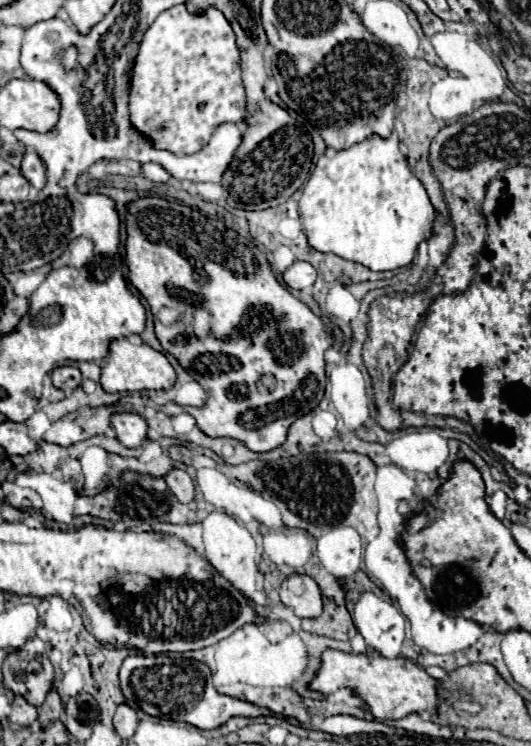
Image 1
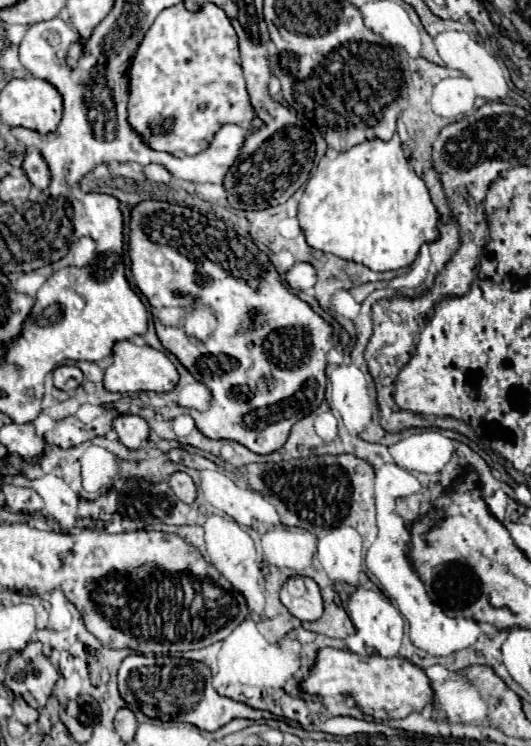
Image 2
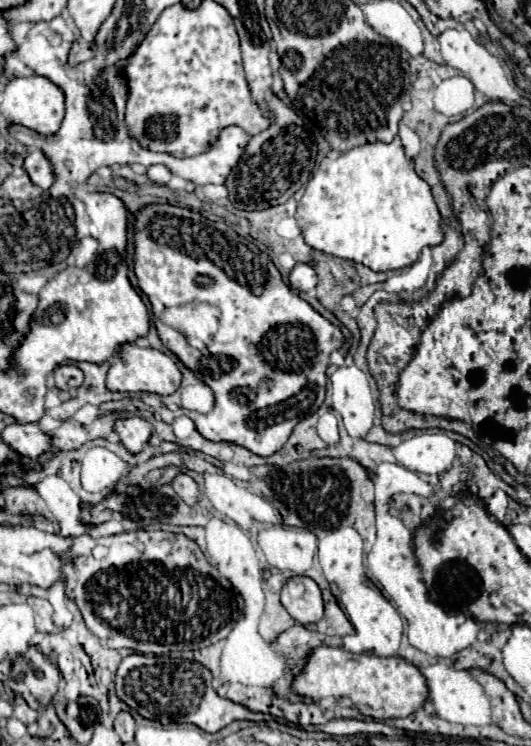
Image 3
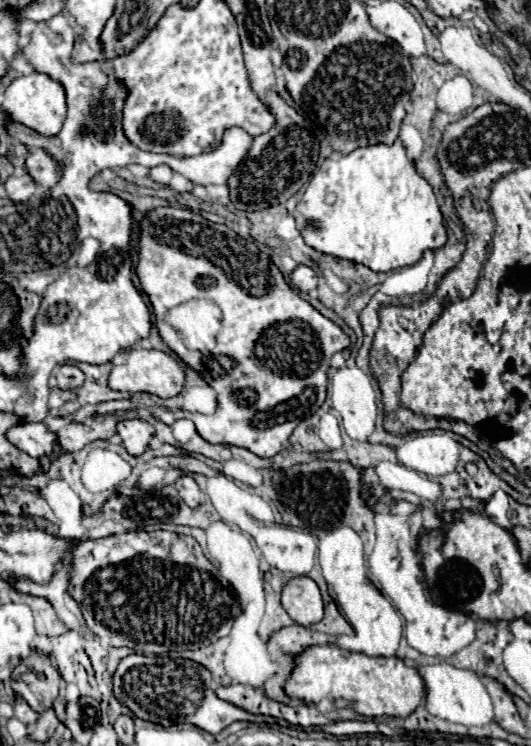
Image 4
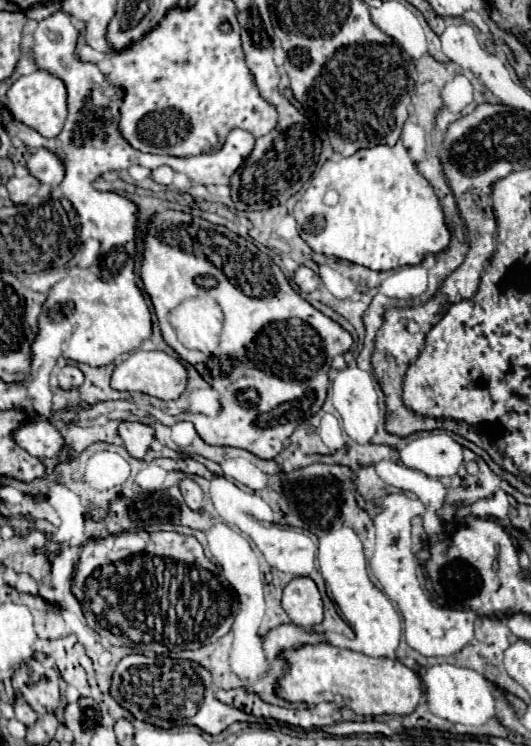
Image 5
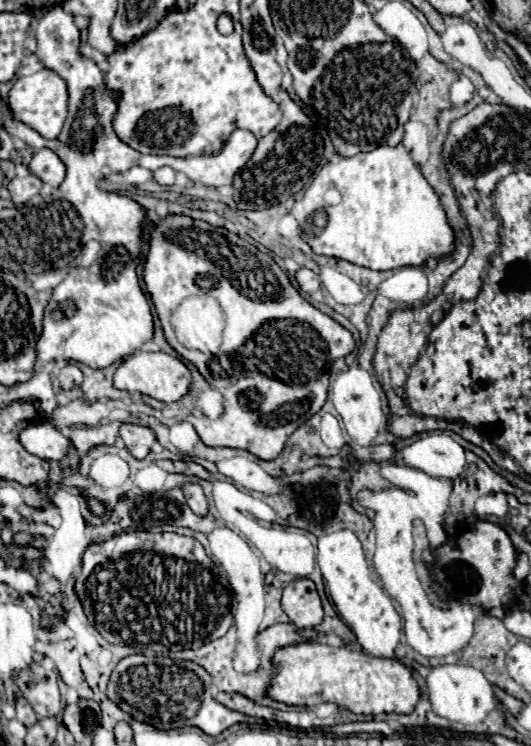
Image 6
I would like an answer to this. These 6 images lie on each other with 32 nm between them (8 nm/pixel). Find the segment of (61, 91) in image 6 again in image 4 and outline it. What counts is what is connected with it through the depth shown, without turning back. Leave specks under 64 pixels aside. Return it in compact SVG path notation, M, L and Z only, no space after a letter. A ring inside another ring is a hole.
M32 72L30 76L16 78L4 94L2 112L6 112L14 122L20 122L20 124L36 130L42 136L56 136L56 132L60 132L60 128L64 124L64 116L66 116L64 86L58 80L52 80L48 74L42 74L42 72Z

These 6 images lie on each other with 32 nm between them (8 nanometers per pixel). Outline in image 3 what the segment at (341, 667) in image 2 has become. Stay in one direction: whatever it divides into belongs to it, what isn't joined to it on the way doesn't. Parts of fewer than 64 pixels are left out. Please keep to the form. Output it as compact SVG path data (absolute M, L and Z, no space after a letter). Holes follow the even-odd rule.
M318 646L314 648L300 674L294 676L290 690L302 698L310 698L314 702L322 698L348 698L352 706L372 718L406 718L424 706L428 698L428 686L420 670L404 658L380 658L370 654L352 654L344 648Z

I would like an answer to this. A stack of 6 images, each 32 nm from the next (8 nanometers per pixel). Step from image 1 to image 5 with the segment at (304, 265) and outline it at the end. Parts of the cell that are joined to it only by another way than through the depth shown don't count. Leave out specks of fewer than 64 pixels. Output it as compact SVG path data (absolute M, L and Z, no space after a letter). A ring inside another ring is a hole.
M300 266L294 274L294 282L302 292L314 292L320 286L320 276L306 266Z

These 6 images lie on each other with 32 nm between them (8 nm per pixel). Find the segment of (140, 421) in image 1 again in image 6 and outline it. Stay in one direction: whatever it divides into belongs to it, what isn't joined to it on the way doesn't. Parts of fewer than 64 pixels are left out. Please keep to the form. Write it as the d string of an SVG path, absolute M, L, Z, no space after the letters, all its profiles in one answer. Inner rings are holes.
M122 424L120 426L120 436L126 442L128 452L138 460L146 458L152 444L156 442L156 434L150 428L138 426L138 424Z

